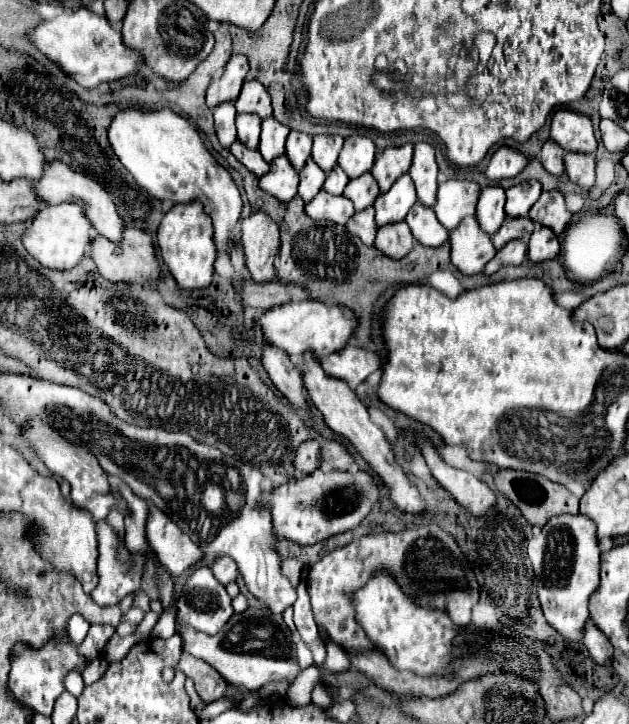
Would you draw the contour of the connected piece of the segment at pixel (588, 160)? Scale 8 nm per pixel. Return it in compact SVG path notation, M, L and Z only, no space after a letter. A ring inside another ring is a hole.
M564 154L564 166L568 178L584 190L590 190L596 182L596 158L594 154Z

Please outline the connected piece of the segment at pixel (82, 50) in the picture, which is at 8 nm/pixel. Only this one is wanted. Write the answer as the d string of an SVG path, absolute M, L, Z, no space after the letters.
M84 6L72 14L44 20L38 28L30 32L30 38L44 56L54 60L68 76L72 76L84 88L94 88L100 82L114 82L126 78L144 64L142 52L128 48L122 42L122 34L114 30L106 16L98 16Z

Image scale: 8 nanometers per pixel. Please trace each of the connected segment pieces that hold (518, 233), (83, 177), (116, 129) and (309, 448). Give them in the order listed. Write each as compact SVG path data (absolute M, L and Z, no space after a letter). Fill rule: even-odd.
M518 216L518 218L506 218L506 222L500 226L500 230L494 234L492 242L494 246L500 250L506 242L510 240L516 240L516 238L522 238L522 240L528 240L530 234L534 232L536 224L534 220L530 220L528 216Z
M52 162L52 164L46 164L46 174L42 176L42 180L36 182L36 190L38 190L40 198L48 204L62 204L62 202L80 204L86 210L86 214L90 214L90 220L94 222L94 228L98 230L98 234L106 236L112 242L122 242L122 236L126 230L124 218L116 212L116 204L114 204L110 192L98 180L90 178L88 174L72 170L64 162Z
M128 106L118 110L112 118L108 140L122 166L134 176L140 188L148 190L148 194L172 202L200 200L214 222L216 246L220 252L226 252L228 240L234 240L236 236L234 232L242 210L242 198L230 172L220 166L204 146L196 126L170 108L152 112Z
M318 440L302 442L302 446L298 446L296 450L294 466L298 472L304 472L304 474L314 472L320 466L320 442Z

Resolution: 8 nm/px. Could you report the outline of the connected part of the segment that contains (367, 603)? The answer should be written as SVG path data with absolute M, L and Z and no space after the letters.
M382 572L382 576L376 574L362 590L354 592L354 604L358 622L362 622L368 638L384 650L388 660L398 670L412 670L422 676L450 674L450 644L460 628L454 626L450 618L446 618L446 614L442 614L440 610L414 606L414 602L410 602L406 594L402 594L394 578L390 578L390 574L386 572Z

